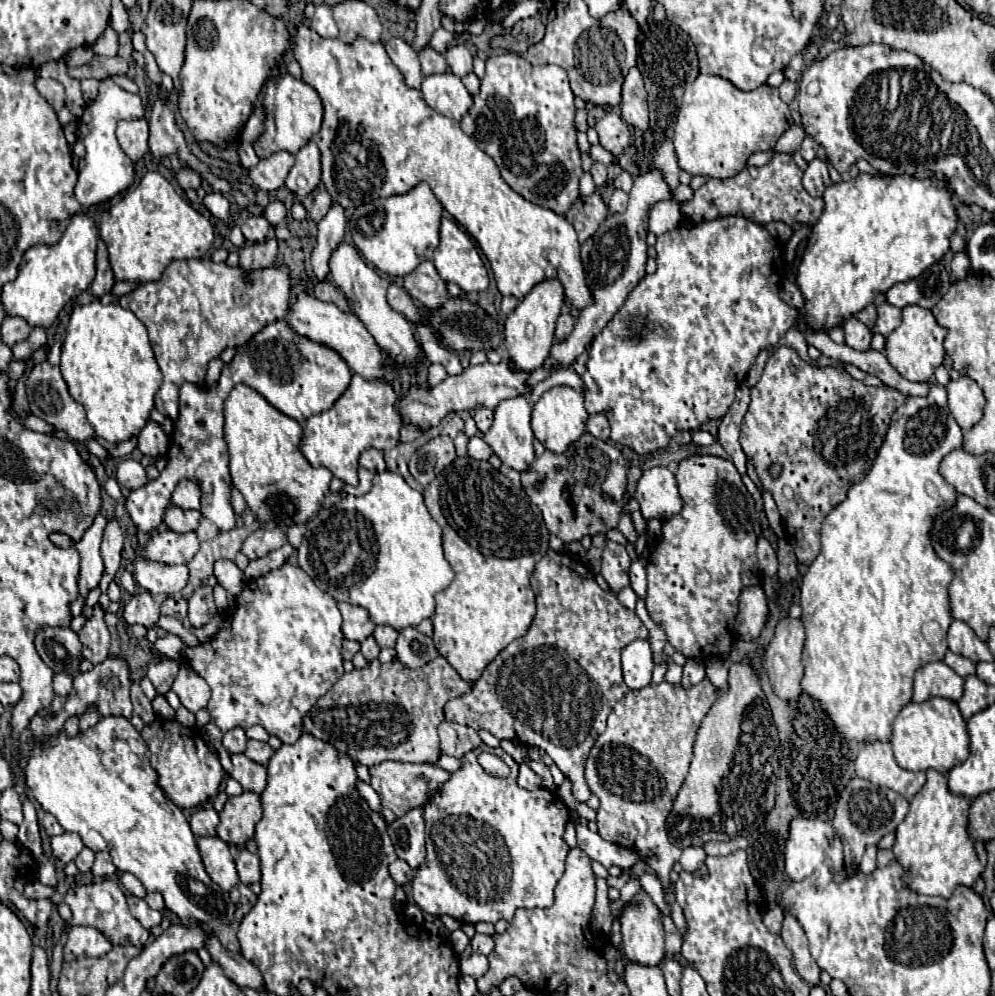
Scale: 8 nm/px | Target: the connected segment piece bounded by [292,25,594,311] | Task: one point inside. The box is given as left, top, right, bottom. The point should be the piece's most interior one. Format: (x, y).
(526, 244)

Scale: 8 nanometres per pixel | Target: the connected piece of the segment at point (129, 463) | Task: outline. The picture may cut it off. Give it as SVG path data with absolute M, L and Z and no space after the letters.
M126 459L118 465L118 483L126 489L138 489L142 485L146 485L150 479L144 471L144 467L138 461Z

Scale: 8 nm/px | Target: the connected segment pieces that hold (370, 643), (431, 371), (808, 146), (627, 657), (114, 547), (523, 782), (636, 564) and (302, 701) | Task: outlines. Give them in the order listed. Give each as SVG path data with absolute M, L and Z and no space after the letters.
M370 635L368 639L362 641L362 655L368 659L368 661L374 661L378 655L380 655L380 645L376 643L376 639Z
M428 365L428 383L430 385L438 385L446 377L448 377L448 373L446 373L446 369L442 365Z
M804 137L802 147L800 147L800 155L804 157L806 163L810 163L816 157L816 149L818 149L818 143L812 137Z
M636 639L622 649L622 675L628 689L642 689L652 677L652 651L650 643Z
M110 521L104 529L104 539L102 539L102 561L104 561L104 575L98 583L98 587L94 587L88 597L86 597L86 607L94 607L100 599L102 593L106 593L110 581L114 581L116 571L120 567L120 553L122 553L122 545L124 545L124 533L120 529L120 525L116 521Z
M522 765L520 773L518 773L518 785L528 791L536 789L536 787L540 787L540 777L528 765Z
M636 559L630 565L630 587L634 589L634 593L638 597L644 599L644 595L646 595L646 569L644 569L642 559Z
M284 563L282 567L268 571L258 579L250 579L242 593L236 597L232 611L224 613L218 633L196 647L184 647L184 661L198 677L208 683L212 691L208 701L210 721L222 733L236 727L248 729L252 725L262 725L268 735L276 735L282 743L296 743L302 735L304 715L344 673L344 635L340 625L342 615L334 597L320 591L312 577L298 565Z

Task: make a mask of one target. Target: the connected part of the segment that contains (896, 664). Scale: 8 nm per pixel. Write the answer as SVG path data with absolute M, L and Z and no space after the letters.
M930 381L930 391L926 397L908 397L906 403L902 407L898 407L892 415L890 427L886 431L884 443L878 449L876 459L872 461L868 473L864 475L864 479L860 483L854 483L848 489L846 499L836 505L828 517L822 521L822 549L818 553L818 557L814 559L814 563L810 565L808 573L802 579L802 595L800 595L800 607L802 607L802 623L806 627L806 643L804 643L804 653L802 653L802 661L804 661L804 679L802 679L802 687L804 693L808 693L810 697L818 699L822 709L832 717L836 729L840 729L840 733L848 739L856 739L856 741L888 741L890 739L890 729L892 729L892 721L898 715L898 711L910 703L912 699L912 681L914 681L914 673L920 665L926 665L928 661L942 661L946 651L948 651L948 643L946 643L946 633L948 627L952 623L952 613L950 613L950 603L948 603L948 585L954 577L952 567L942 561L930 541L930 531L932 525L936 521L936 517L950 509L952 505L956 505L958 493L952 485L948 485L944 481L944 477L938 473L938 465L940 461L954 449L960 449L964 445L964 431L962 427L956 423L956 419L952 417L950 409L948 409L948 401L946 401L946 387L938 385L936 381Z

